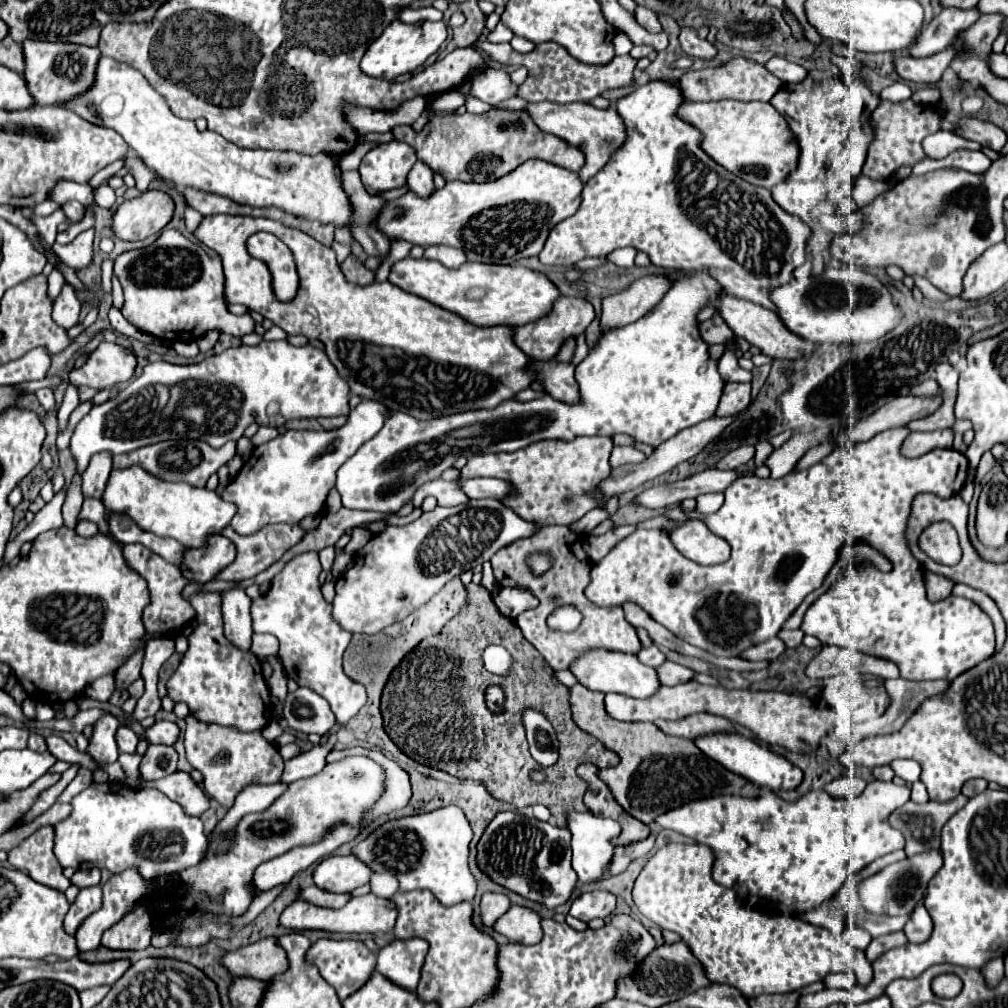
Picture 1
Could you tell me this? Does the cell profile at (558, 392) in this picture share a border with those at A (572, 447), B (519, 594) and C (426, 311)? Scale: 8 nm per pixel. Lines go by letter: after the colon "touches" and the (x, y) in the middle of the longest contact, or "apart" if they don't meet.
A: apart
B: apart
C: touches (535, 370)

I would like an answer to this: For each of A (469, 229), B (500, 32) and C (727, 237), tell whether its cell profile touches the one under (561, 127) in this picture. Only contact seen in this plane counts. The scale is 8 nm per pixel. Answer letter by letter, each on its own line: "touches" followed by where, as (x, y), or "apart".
A: touches (580, 177)
B: apart
C: touches (620, 147)

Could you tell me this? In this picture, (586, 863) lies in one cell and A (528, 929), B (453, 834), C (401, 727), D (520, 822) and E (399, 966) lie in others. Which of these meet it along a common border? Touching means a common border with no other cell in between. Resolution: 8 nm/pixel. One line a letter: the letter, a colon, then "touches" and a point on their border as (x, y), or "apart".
A: apart
B: apart
C: touches (573, 812)
D: touches (571, 854)
E: apart

